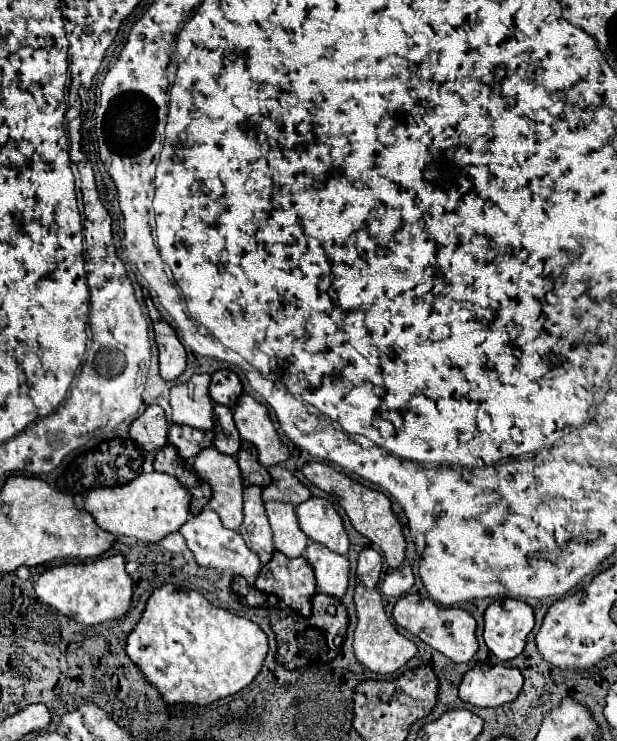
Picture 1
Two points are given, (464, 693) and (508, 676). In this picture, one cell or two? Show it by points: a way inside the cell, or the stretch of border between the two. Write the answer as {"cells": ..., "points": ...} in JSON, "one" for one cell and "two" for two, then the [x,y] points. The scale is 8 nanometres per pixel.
{"cells":"one","points":[[488,683]]}

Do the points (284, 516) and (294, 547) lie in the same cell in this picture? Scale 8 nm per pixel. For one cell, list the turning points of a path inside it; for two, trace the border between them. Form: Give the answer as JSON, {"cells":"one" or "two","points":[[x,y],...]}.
{"cells":"one","points":[[292,532]]}

